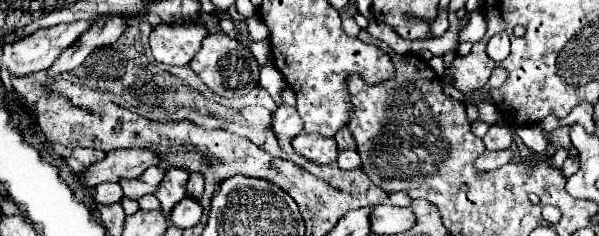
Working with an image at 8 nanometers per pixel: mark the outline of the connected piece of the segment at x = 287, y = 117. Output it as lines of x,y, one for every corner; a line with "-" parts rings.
282,105
278,111
272,115
272,129
278,137
288,137
294,139
296,135
302,133
302,119
294,107

